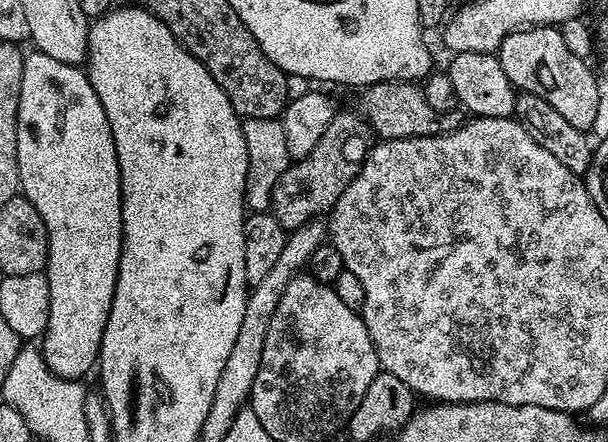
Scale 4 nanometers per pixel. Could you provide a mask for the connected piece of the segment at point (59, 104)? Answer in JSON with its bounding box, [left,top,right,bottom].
[17,51,123,378]

